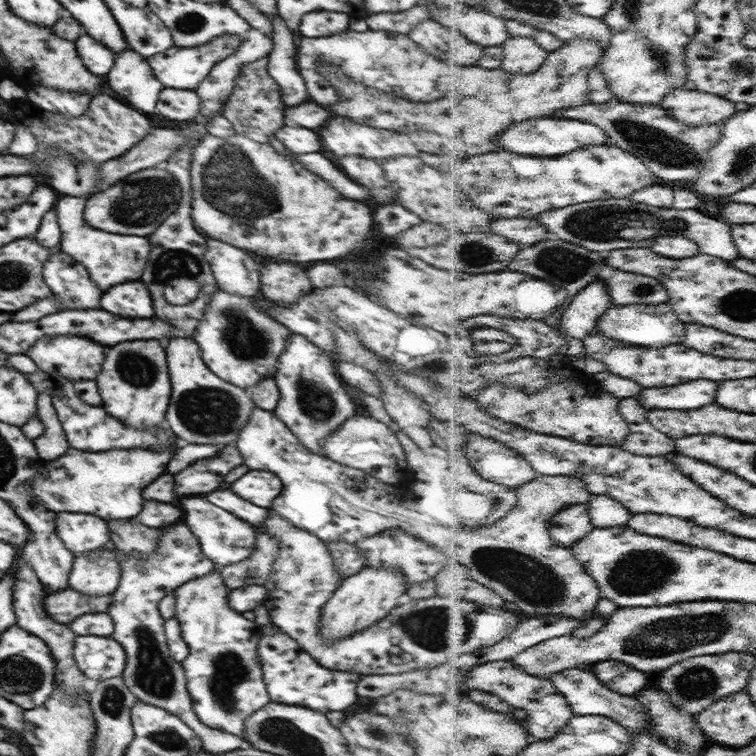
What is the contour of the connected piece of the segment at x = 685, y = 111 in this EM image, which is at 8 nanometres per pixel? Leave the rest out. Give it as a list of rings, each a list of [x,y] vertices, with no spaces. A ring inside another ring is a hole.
[[[679,88],[661,104],[688,126],[710,126],[735,116],[736,101],[698,89]]]

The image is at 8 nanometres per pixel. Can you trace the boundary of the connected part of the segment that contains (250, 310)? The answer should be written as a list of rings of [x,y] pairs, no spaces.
[[[216,289],[204,309],[194,340],[198,342],[206,366],[218,378],[248,390],[261,380],[275,376],[278,358],[291,335],[287,326],[268,316],[250,298]]]

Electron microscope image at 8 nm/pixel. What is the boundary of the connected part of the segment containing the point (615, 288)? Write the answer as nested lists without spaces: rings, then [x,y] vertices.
[[[616,270],[611,279],[608,279],[608,285],[612,288],[612,297],[615,305],[633,305],[648,304],[658,305],[671,301],[671,294],[658,278],[645,274]]]

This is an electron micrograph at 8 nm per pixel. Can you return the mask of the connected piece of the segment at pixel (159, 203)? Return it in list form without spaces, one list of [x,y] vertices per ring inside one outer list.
[[[150,167],[129,174],[110,185],[104,192],[94,194],[86,202],[84,220],[97,230],[118,235],[148,237],[152,235],[173,211],[180,198],[180,185],[166,169]]]

